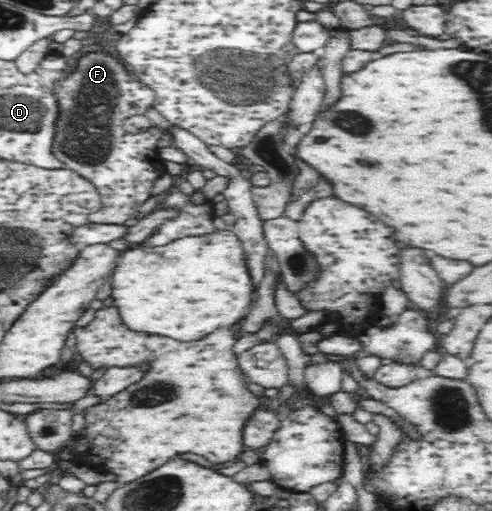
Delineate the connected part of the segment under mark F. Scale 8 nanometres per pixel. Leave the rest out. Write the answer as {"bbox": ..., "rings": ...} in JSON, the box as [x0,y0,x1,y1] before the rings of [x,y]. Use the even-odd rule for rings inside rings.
{"bbox":[52,51,166,203],"rings":[[[90,51],[84,53],[77,61],[76,73],[68,77],[68,81],[56,83],[55,95],[60,101],[60,117],[56,123],[56,135],[52,145],[53,154],[72,171],[78,172],[84,179],[102,193],[102,199],[108,195],[128,195],[134,201],[144,203],[149,195],[166,182],[166,170],[157,150],[164,139],[162,130],[156,125],[140,133],[130,133],[122,128],[123,121],[132,115],[144,115],[152,107],[155,93],[134,81],[119,60],[106,51]]]}

